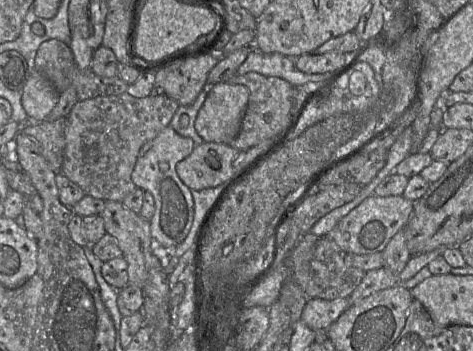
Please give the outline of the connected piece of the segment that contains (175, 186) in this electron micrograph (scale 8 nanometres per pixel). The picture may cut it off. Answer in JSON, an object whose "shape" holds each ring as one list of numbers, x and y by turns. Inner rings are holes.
{"shape":[[164,127,153,139,140,149,131,174,133,183,152,194,155,210,149,221,152,240,165,249,174,249,187,236,193,221,194,200,191,189,176,173,176,164,186,158,194,149,191,138,183,137,172,127]]}

